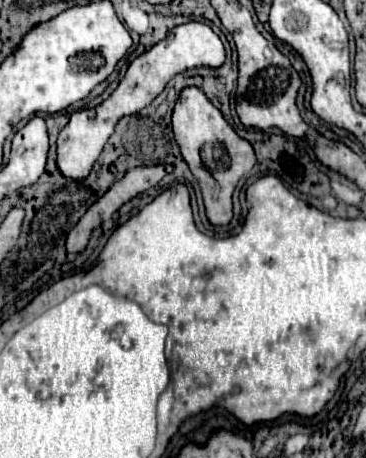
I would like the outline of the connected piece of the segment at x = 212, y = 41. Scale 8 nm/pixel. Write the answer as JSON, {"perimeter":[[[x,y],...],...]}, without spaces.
{"perimeter":[[[189,22],[177,26],[165,40],[149,48],[145,54],[137,56],[125,74],[125,78],[119,82],[119,88],[97,108],[87,108],[75,112],[67,126],[61,130],[57,138],[57,168],[63,176],[73,180],[83,180],[89,176],[93,164],[97,162],[103,146],[107,144],[109,136],[115,130],[115,124],[129,114],[137,114],[141,108],[145,108],[155,96],[163,92],[167,82],[177,76],[179,72],[185,72],[189,68],[209,66],[219,68],[225,62],[225,46],[221,38],[201,22]]]}

